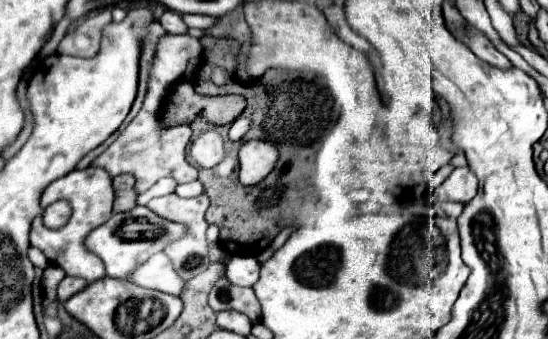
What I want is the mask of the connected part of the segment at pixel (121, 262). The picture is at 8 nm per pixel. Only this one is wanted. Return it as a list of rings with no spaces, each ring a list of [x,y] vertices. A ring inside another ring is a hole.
[[[136,206],[132,212],[114,214],[106,224],[92,230],[85,244],[88,250],[97,254],[104,262],[106,274],[110,278],[126,278],[152,254],[162,252],[170,242],[182,238],[186,232],[188,228],[184,224],[170,222],[162,216],[156,216],[146,206]]]

